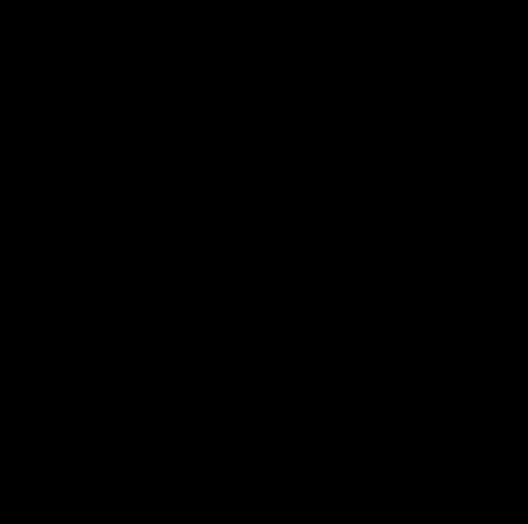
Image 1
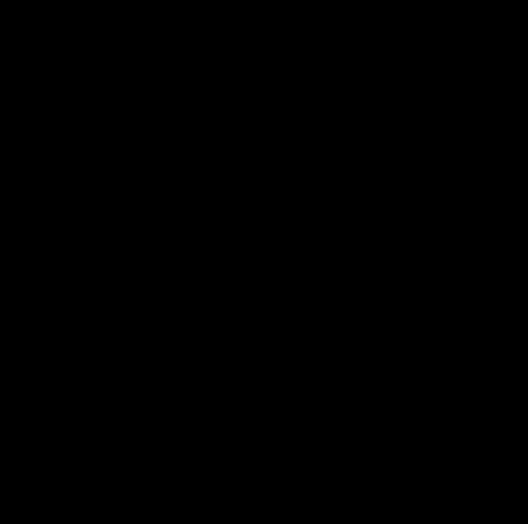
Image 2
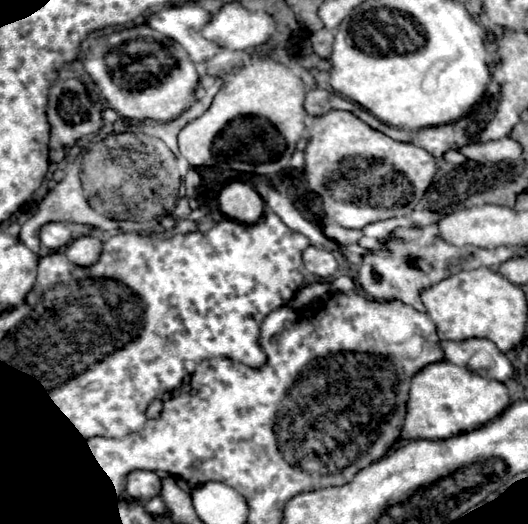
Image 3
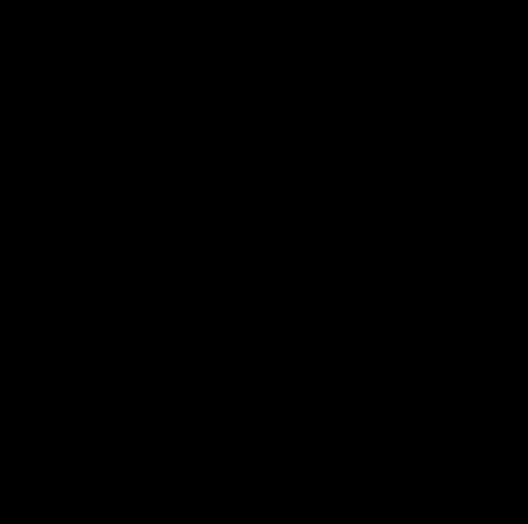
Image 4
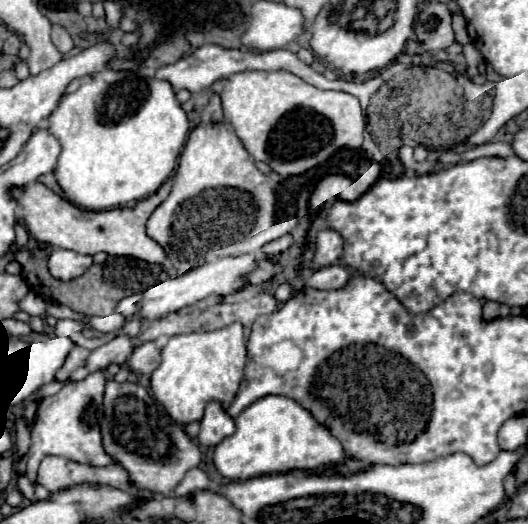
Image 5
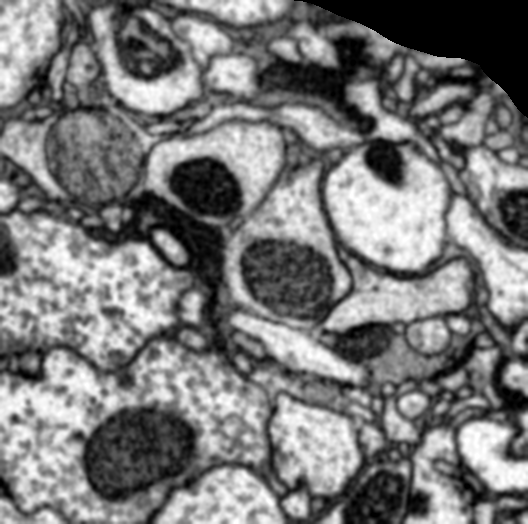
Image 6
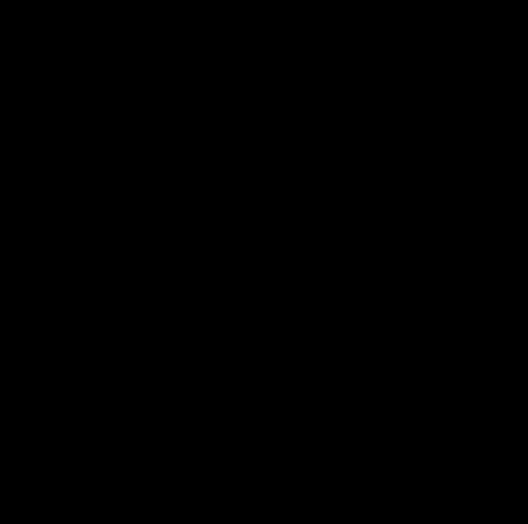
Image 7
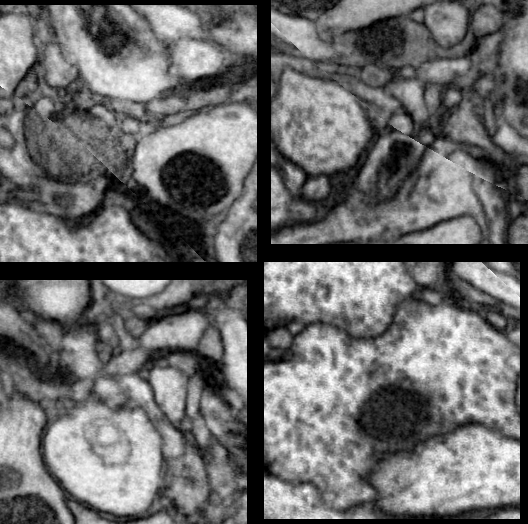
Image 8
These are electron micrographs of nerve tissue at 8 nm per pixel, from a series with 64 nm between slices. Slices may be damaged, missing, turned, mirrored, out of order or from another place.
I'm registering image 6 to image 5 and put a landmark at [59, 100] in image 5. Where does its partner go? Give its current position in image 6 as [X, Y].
[452, 171]

